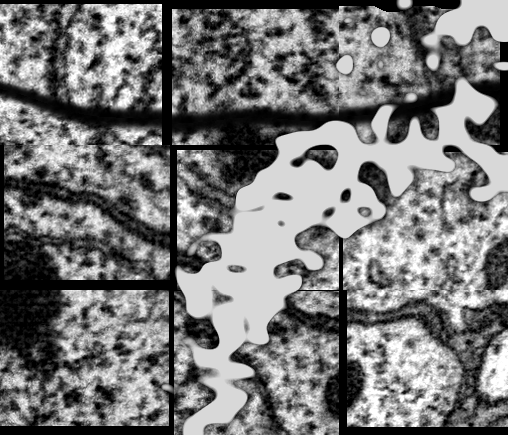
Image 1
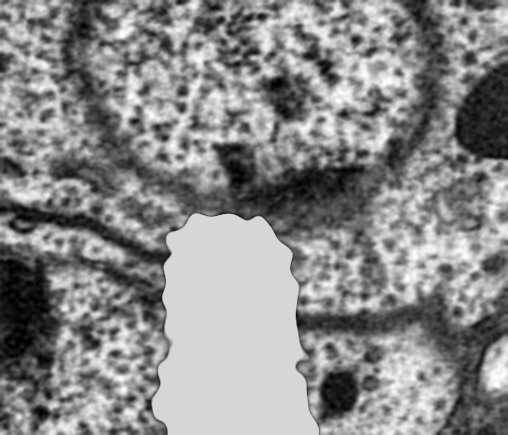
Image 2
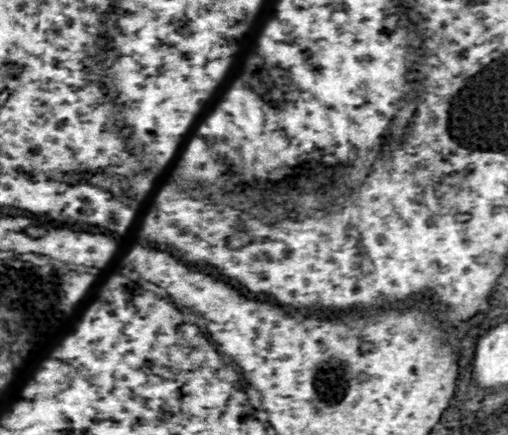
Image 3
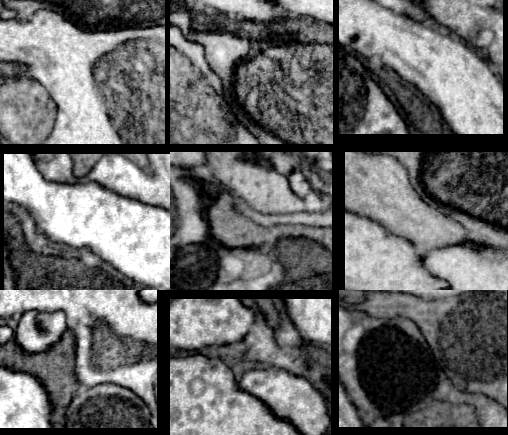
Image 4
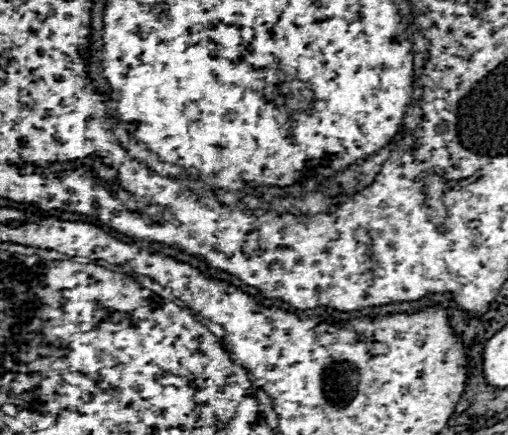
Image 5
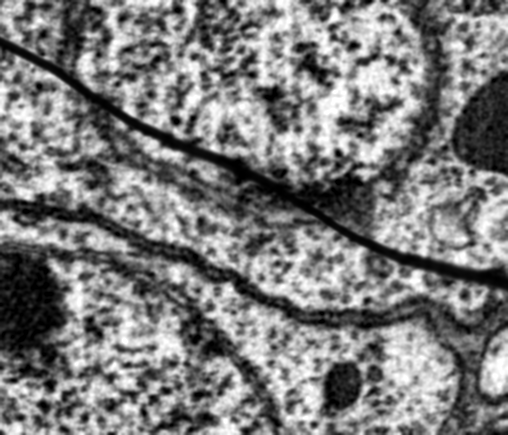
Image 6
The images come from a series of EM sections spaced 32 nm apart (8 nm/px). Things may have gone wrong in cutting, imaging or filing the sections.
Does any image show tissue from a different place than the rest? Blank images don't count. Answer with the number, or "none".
4

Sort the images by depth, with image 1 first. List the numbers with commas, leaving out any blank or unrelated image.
1, 6, 2, 3, 5

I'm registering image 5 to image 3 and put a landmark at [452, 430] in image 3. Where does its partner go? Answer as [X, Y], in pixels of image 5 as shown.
[458, 434]

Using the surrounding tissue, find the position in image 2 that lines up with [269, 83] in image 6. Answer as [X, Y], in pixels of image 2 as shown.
[273, 74]

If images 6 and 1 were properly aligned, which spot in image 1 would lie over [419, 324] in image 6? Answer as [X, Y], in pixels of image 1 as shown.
[422, 319]

